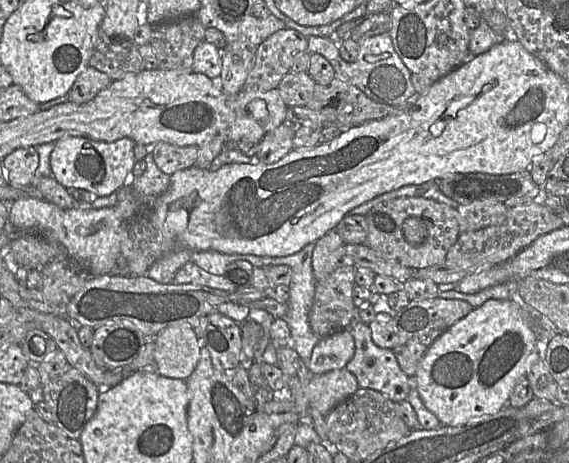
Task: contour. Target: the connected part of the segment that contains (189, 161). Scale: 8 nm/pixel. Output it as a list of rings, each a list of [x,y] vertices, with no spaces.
[[[164,142],[150,146],[150,153],[157,167],[169,176],[176,171],[193,167],[198,150],[198,146],[176,146]]]

